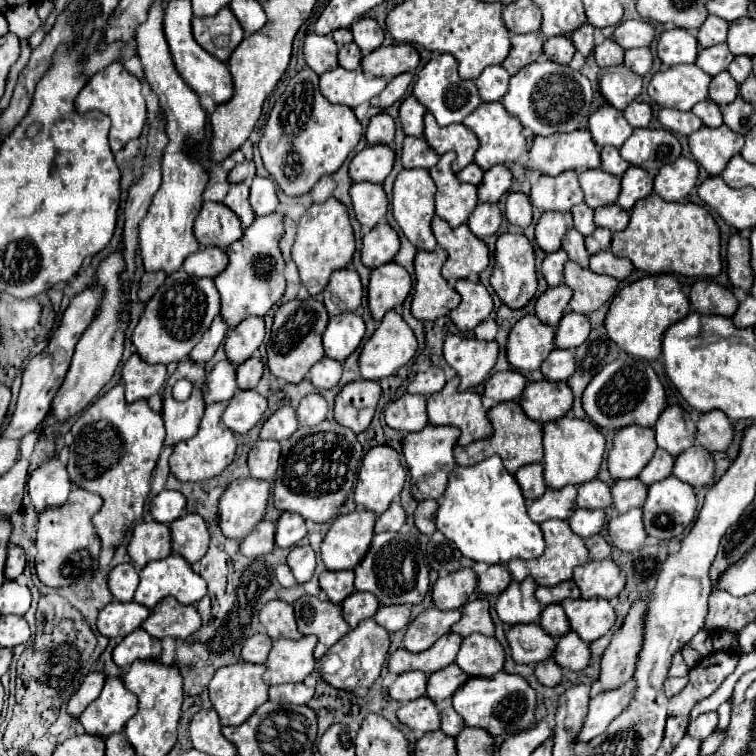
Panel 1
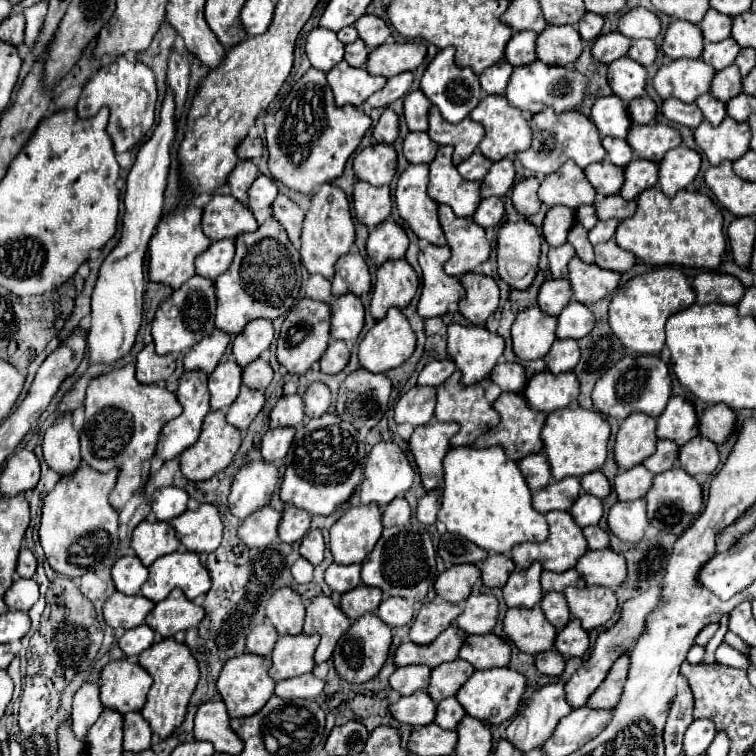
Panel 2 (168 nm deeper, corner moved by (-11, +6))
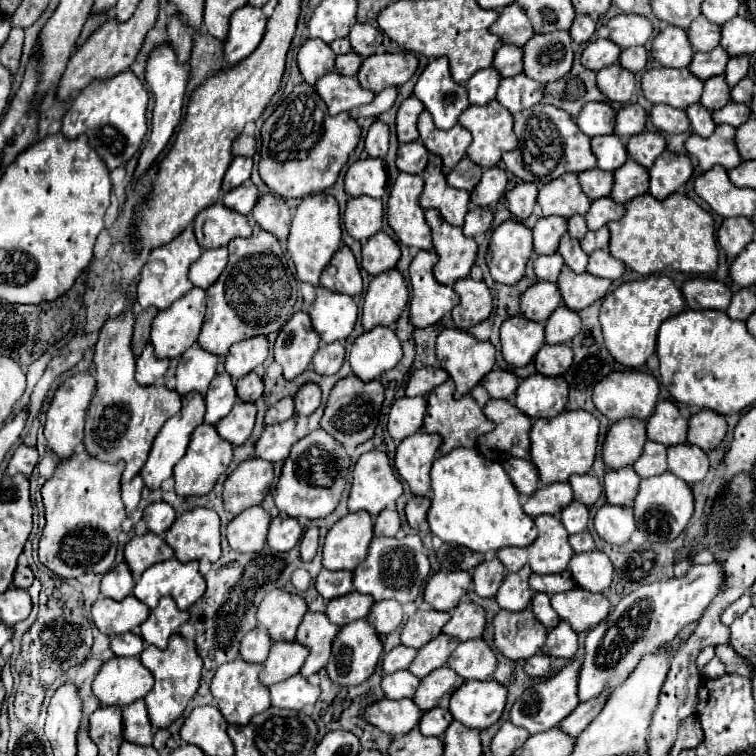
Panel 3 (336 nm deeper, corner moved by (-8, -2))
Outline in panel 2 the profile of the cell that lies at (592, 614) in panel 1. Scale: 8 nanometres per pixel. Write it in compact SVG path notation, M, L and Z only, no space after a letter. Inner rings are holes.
M567 588L563 594L567 598L571 616L581 620L587 632L601 628L617 612L617 596L609 588Z

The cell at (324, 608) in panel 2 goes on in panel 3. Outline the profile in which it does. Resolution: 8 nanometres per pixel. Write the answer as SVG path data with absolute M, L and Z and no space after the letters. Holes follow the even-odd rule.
M306 612L306 618L298 626L296 642L306 646L310 650L310 656L306 658L304 666L300 668L300 676L308 678L310 674L316 674L322 670L330 658L330 646L334 636L340 632L338 626L334 626L326 614L322 612Z

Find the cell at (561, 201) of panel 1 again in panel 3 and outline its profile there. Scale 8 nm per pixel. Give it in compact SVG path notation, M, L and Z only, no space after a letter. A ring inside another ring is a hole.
M568 172L542 186L538 194L538 206L542 216L572 218L574 214L584 216L590 208L590 200L580 190L578 176Z

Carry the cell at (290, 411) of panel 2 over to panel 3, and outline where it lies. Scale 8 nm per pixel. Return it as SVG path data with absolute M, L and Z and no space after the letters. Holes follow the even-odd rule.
M286 396L286 398L280 398L276 404L268 406L266 416L264 416L264 422L266 424L284 422L284 420L292 418L292 414L294 414L294 400L292 400L292 396Z

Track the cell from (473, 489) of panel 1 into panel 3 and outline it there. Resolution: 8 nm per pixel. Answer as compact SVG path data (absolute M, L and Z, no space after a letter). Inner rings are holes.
M454 448L450 454L444 454L434 460L432 466L432 506L428 510L428 524L434 536L442 542L456 542L474 552L496 552L504 546L528 546L536 540L538 530L534 520L524 514L520 494L512 486L508 474L498 462L486 460L476 448Z

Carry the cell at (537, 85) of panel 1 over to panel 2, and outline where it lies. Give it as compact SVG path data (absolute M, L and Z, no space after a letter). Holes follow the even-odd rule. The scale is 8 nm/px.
M537 60L537 62L531 62L527 66L519 66L513 70L513 76L511 76L511 82L507 86L505 96L507 96L511 106L523 108L531 116L541 112L543 108L553 108L555 114L563 114L569 110L577 110L583 104L587 84L589 84L587 76L577 72L573 68L573 64L569 64L569 66L547 66L545 62Z

